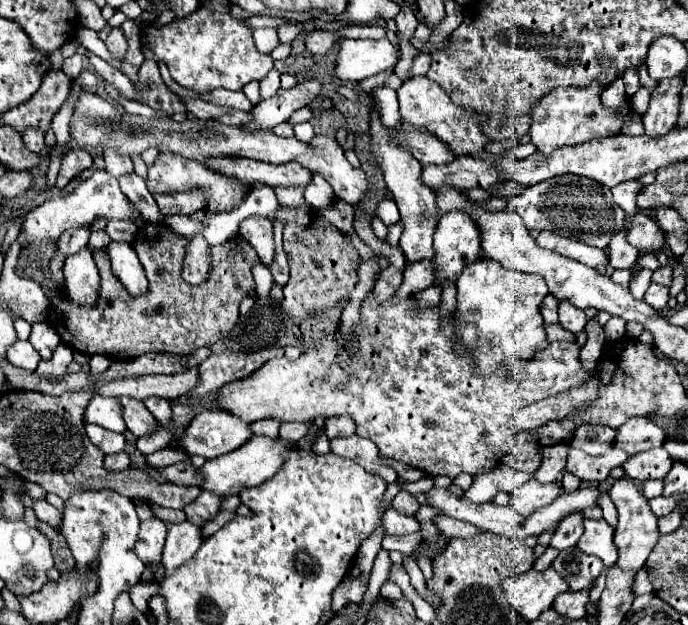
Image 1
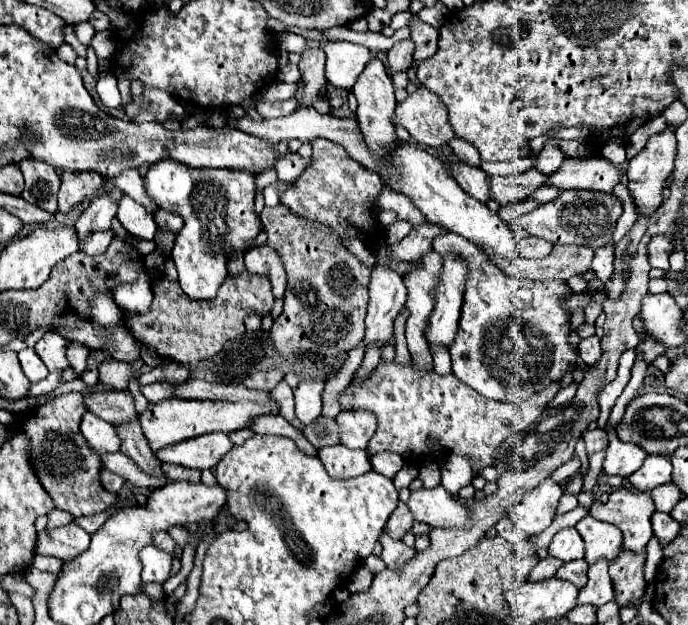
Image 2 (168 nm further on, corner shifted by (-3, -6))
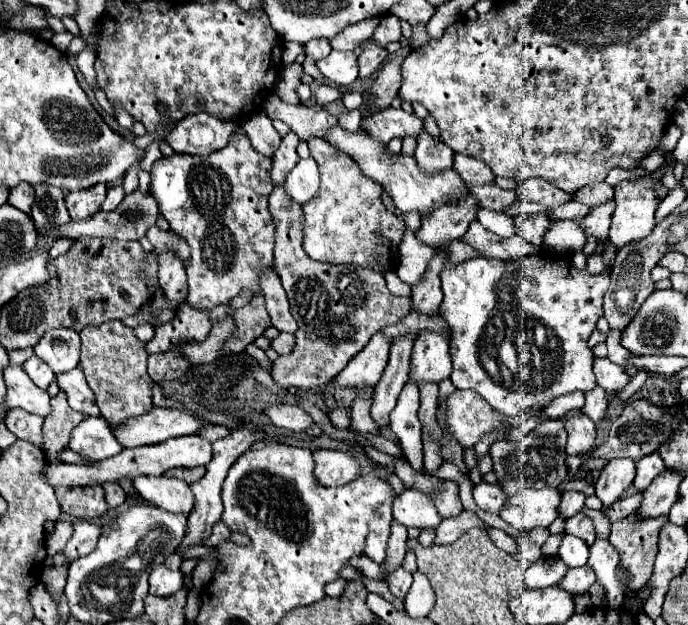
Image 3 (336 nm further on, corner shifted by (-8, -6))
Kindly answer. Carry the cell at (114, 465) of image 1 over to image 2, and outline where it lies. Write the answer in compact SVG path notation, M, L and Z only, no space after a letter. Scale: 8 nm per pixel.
M102 468L100 478L102 478L102 486L106 490L110 490L110 492L118 492L124 486L124 478L114 474L114 472L110 472L110 470L106 470L106 468Z

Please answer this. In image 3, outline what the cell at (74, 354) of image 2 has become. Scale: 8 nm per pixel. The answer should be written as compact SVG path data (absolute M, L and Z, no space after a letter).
M77 366L71 372L55 374L57 386L67 394L69 406L77 412L83 412L85 416L99 416L99 408L95 404L95 396L91 388L85 382L83 370Z

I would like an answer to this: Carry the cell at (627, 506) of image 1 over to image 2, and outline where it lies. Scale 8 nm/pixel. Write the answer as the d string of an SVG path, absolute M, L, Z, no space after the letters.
M618 488L610 494L610 500L606 504L594 500L590 514L598 520L618 526L624 534L624 548L628 552L642 554L648 540L654 536L650 522L654 510L656 508L650 492L632 492L628 488Z

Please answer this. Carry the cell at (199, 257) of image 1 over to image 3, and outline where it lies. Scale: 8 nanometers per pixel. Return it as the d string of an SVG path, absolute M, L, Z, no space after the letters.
M241 126L235 128L225 148L211 152L209 156L173 154L159 158L151 168L151 194L159 204L159 212L171 224L171 230L187 240L191 246L191 260L187 264L189 304L195 310L209 312L215 306L229 304L239 292L249 290L253 296L261 294L259 276L263 270L273 270L273 246L275 224L267 206L267 198L273 190L271 182L271 158L255 152Z

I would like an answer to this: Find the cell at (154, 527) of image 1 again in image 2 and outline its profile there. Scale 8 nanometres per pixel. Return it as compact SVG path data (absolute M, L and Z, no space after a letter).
M148 544L140 550L140 562L142 562L142 582L164 584L168 580L172 556L160 550L156 544Z

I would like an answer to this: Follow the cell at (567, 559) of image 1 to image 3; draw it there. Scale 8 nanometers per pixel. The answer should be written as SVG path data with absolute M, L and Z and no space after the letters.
M589 566L569 568L567 574L563 576L563 580L559 582L559 588L567 590L571 594L577 594L577 592L587 592L593 582L595 582L595 572L591 572Z

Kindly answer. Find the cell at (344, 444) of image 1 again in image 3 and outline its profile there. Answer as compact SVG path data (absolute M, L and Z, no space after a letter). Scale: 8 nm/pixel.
M315 450L315 480L329 486L343 486L359 476L359 462L349 452L341 450Z

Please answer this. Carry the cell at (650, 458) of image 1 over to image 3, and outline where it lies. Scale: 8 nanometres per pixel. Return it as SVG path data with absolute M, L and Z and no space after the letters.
M653 452L653 454L649 454L649 456L643 456L643 458L635 464L635 468L637 468L637 474L635 474L633 486L635 486L637 490L645 490L645 488L649 488L649 484L653 482L653 478L665 468L665 464L663 464L661 456L659 456L657 452Z

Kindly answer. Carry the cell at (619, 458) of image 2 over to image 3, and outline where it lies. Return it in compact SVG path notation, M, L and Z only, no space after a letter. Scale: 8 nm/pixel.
M627 458L611 460L595 482L595 496L603 502L603 508L611 508L613 502L621 498L625 488L631 486L635 478L635 462Z

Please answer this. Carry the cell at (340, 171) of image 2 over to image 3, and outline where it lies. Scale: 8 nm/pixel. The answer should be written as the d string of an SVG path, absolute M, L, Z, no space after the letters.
M321 138L308 141L311 156L319 168L317 196L303 206L305 214L305 252L319 262L357 264L379 274L395 270L405 222L387 212L381 202L381 184L367 178L355 160Z

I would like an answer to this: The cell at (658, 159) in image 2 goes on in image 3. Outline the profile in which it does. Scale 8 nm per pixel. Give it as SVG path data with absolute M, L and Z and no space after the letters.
M651 176L639 178L635 182L621 182L615 186L615 212L611 218L611 228L609 228L609 242L615 246L615 250L621 250L627 244L639 242L645 236L651 234L655 228L655 210L659 206L659 200L655 196L655 186L659 180L651 180Z

